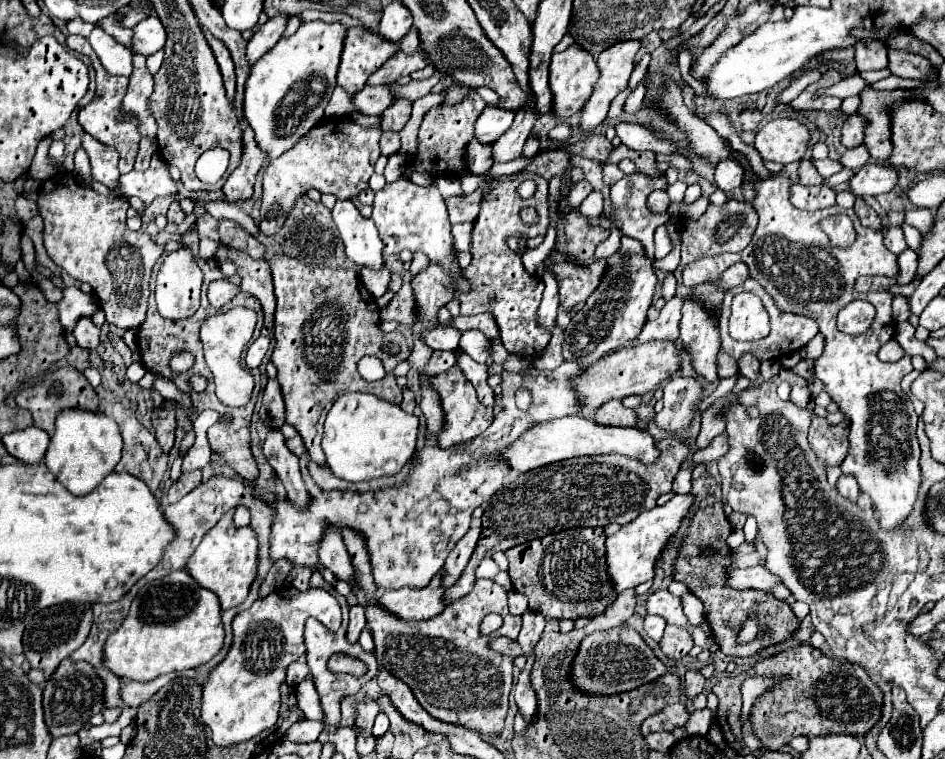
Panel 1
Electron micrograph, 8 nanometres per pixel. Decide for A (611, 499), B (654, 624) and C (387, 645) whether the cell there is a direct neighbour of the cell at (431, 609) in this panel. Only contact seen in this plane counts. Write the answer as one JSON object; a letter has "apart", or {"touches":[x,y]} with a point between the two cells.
{"A":{"touches":[444,596]},"B":"apart","C":{"touches":[411,619]}}

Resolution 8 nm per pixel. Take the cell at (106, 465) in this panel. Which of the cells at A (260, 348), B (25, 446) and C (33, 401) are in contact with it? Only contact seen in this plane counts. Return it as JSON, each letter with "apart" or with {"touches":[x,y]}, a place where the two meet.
{"A":"apart","B":{"touches":[47,448]},"C":{"touches":[71,409]}}

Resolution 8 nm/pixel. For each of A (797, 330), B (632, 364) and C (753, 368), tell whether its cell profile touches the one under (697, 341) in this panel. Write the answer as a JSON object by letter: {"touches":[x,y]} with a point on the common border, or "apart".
{"A":{"touches":[719,334]},"B":{"touches":[681,345]},"C":"apart"}

